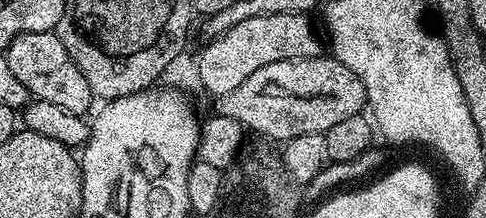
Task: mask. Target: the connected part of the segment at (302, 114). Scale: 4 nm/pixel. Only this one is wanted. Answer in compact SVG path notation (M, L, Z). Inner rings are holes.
M328 54L313 56L310 59L283 60L282 62L267 63L259 70L254 70L249 78L235 90L219 97L217 113L224 117L234 118L248 122L264 132L270 134L296 134L304 130L308 133L326 133L329 128L343 119L359 115L365 104L367 96L361 80L349 67L342 65L338 60Z

